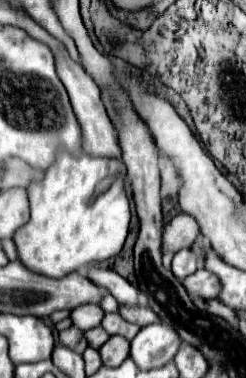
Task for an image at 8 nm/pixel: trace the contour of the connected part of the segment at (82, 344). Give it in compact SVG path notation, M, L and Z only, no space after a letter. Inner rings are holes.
M74 326L60 332L60 342L62 342L66 348L70 348L70 350L74 350L74 352L78 352L78 354L82 354L82 352L88 348L86 338L84 338L84 332L78 330L78 328L74 328Z

